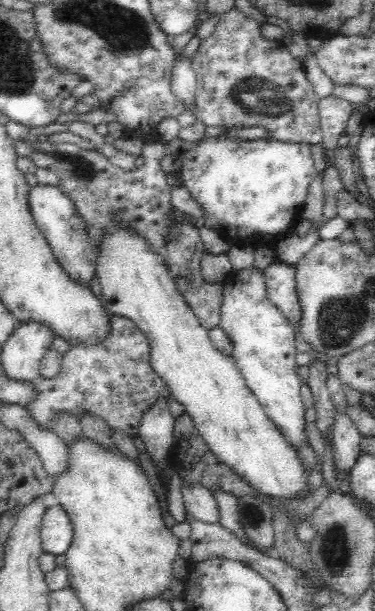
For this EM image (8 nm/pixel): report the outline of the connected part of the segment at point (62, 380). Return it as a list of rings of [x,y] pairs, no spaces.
[[[111,314],[110,333],[106,339],[98,345],[74,345],[63,353],[63,361],[59,375],[56,378],[40,378],[35,387],[35,398],[32,398],[25,408],[31,418],[40,427],[49,427],[50,418],[58,412],[72,412],[79,417],[84,413],[94,414],[104,418],[110,429],[118,428],[131,437],[139,433],[142,413],[148,411],[150,405],[154,405],[160,397],[170,398],[170,388],[162,381],[151,367],[149,357],[149,341],[146,334],[127,317]]]

